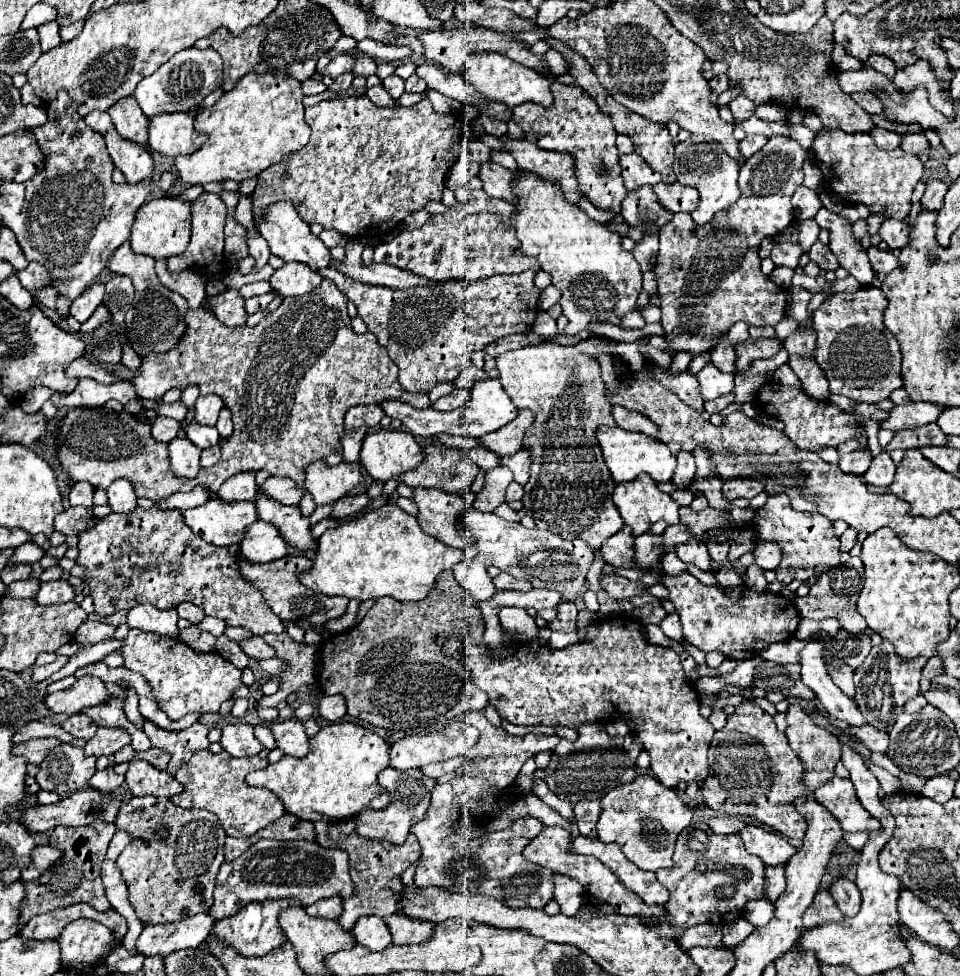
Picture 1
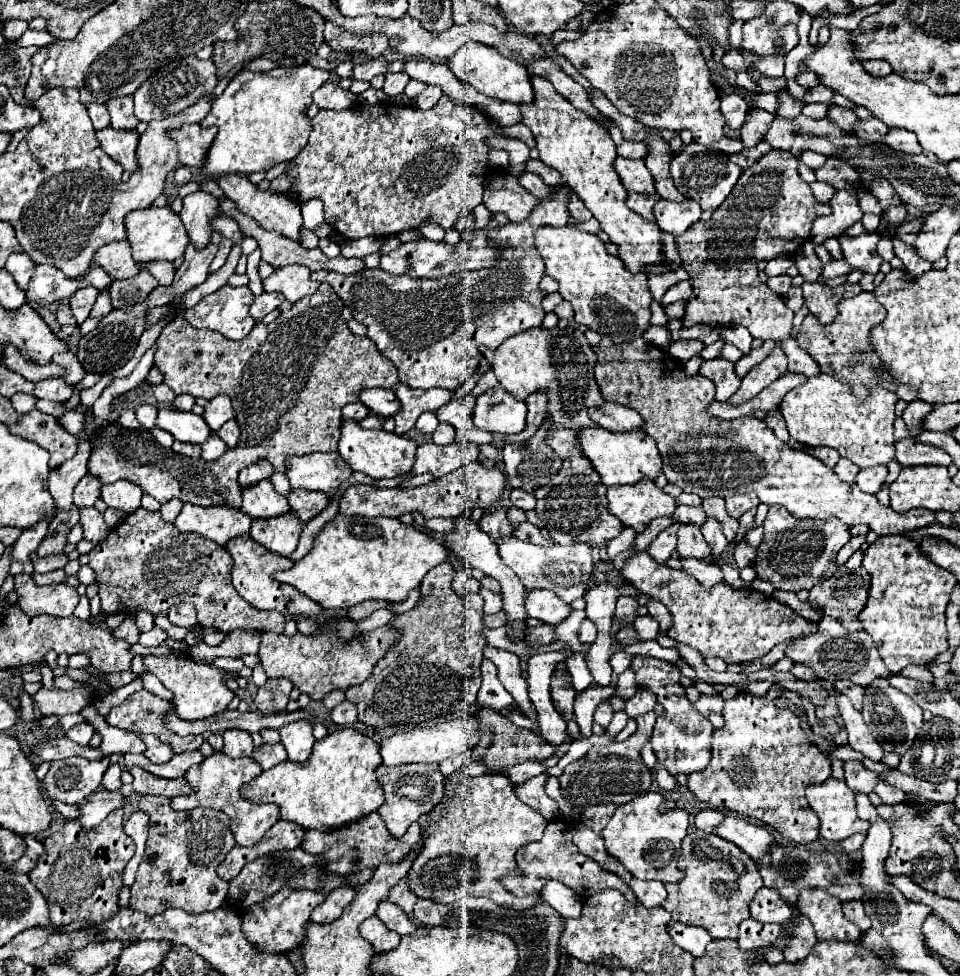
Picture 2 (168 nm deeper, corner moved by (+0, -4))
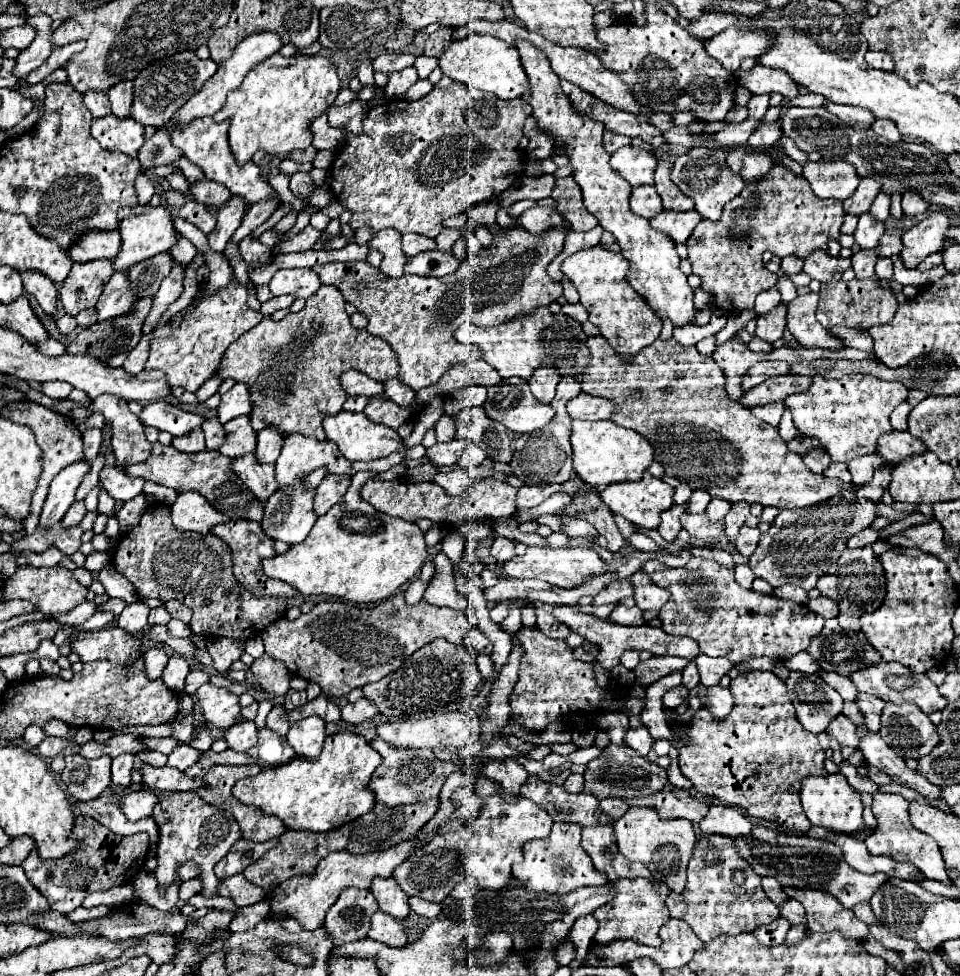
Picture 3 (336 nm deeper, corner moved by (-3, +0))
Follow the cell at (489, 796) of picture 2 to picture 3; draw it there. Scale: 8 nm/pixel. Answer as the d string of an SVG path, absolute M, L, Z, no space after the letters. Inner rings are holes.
M478 777L474 785L482 795L484 805L476 823L468 823L458 831L434 837L430 843L426 843L426 847L418 849L412 857L394 869L392 877L410 897L422 897L426 901L440 903L466 877L466 871L478 881L480 887L498 891L506 887L512 863L522 859L522 845L530 839L544 839L550 833L550 815L532 801L520 799L514 805L502 801L498 795L500 785L486 777Z

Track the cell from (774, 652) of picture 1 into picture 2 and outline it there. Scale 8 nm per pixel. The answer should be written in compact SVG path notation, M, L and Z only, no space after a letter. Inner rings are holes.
M823 617L823 629L819 629L815 635L809 635L809 637L793 643L791 647L787 647L785 657L793 659L793 663L803 663L803 665L813 667L817 677L823 679L825 683L837 683L839 679L849 679L861 687L867 687L871 683L871 679L879 677L879 675L883 675L883 677L891 675L891 671L887 671L883 659L879 659L879 653L875 651L875 645L871 641L871 635L867 635L867 631L849 633L831 617Z

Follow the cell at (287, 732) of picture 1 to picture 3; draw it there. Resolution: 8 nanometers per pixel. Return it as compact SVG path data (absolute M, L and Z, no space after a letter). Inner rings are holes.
M306 717L302 721L292 723L286 739L290 743L290 747L296 751L296 755L300 757L318 757L322 751L322 743L326 737L326 723L320 717Z

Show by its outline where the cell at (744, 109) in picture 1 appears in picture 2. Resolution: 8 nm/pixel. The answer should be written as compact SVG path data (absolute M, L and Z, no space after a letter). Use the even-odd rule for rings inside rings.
M749 109L745 115L745 123L741 125L741 141L745 147L753 147L755 143L759 143L767 131L767 127L771 125L771 121L775 119L773 113L767 113L763 109Z

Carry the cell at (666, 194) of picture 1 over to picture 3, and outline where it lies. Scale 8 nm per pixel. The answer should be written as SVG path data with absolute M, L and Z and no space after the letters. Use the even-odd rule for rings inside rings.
M660 211L654 219L650 219L650 225L652 229L668 235L674 243L686 243L700 219L702 217L698 215L698 211Z

